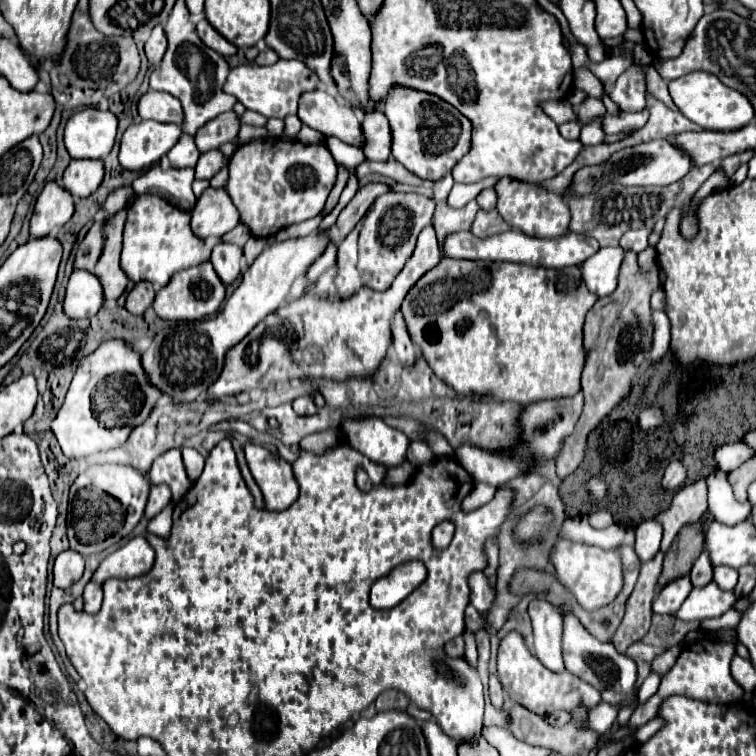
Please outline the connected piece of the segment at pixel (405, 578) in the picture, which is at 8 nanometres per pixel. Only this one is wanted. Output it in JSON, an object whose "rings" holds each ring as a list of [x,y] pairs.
{"rings":[[[403,564],[401,568],[395,568],[389,576],[379,578],[373,588],[371,588],[371,606],[373,608],[391,608],[397,606],[415,586],[419,586],[427,576],[427,569],[424,565],[424,572],[417,572],[417,568],[413,564]]]}

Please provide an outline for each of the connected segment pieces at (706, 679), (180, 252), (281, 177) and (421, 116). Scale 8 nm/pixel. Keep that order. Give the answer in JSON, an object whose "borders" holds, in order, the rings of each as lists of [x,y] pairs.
{"borders":[[[[703,638],[703,640],[697,640],[689,646],[685,646],[681,656],[677,658],[677,666],[671,668],[663,676],[657,692],[645,704],[639,704],[633,710],[631,718],[627,722],[627,728],[637,729],[651,718],[655,718],[657,706],[661,704],[661,700],[665,696],[671,696],[671,694],[683,694],[687,698],[705,700],[705,702],[711,702],[711,704],[735,704],[735,702],[743,700],[745,690],[739,684],[735,684],[735,680],[729,672],[729,662],[731,662],[733,654],[735,654],[735,644],[713,642],[709,638]]],[[[143,194],[129,208],[127,224],[123,232],[123,252],[121,252],[121,268],[133,282],[147,280],[151,284],[165,286],[173,272],[199,266],[209,260],[211,248],[207,248],[205,240],[199,240],[191,232],[191,214],[181,212],[175,206],[167,204],[161,196]]],[[[267,138],[261,142],[241,144],[229,164],[227,192],[241,212],[241,224],[259,238],[267,238],[285,226],[317,216],[323,210],[337,176],[337,166],[327,146],[281,140],[283,138]]],[[[391,86],[383,114],[391,124],[393,158],[419,178],[439,180],[443,174],[451,172],[451,168],[461,160],[463,154],[467,154],[471,146],[471,122],[457,108],[441,100],[439,96],[431,96],[429,92]]]]}

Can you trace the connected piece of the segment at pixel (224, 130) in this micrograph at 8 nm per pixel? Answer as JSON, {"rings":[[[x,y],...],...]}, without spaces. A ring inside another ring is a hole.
{"rings":[[[225,112],[223,116],[217,116],[217,120],[209,120],[203,128],[199,128],[199,132],[195,134],[195,144],[199,148],[199,152],[209,152],[219,148],[221,144],[233,140],[239,132],[239,128],[235,128],[235,112]]]}

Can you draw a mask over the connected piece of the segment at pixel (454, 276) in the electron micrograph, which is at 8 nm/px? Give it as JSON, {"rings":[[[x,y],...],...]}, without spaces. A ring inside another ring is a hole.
{"rings":[[[441,258],[435,268],[431,268],[425,276],[417,280],[417,284],[407,292],[407,296],[401,302],[401,314],[407,326],[407,332],[413,340],[413,344],[419,346],[423,352],[423,358],[427,364],[431,364],[431,370],[435,376],[439,376],[447,386],[451,386],[459,396],[471,396],[473,400],[491,398],[493,400],[507,400],[517,404],[531,404],[547,398],[563,398],[563,396],[575,396],[581,390],[579,376],[583,370],[583,320],[587,310],[595,304],[597,296],[591,294],[577,270],[577,266],[565,268],[565,280],[563,270],[547,270],[547,268],[535,268],[527,264],[513,264],[513,262],[485,262],[485,260],[453,260],[453,258]]]}

